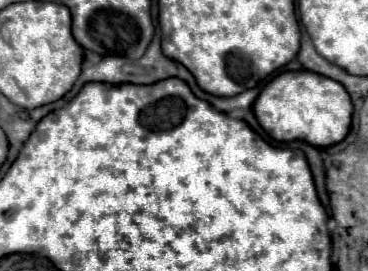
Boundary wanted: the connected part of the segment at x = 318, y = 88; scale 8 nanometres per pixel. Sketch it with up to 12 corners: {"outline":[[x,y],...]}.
{"outline":[[311,71],[277,75],[253,105],[277,141],[345,139],[351,97]]}

